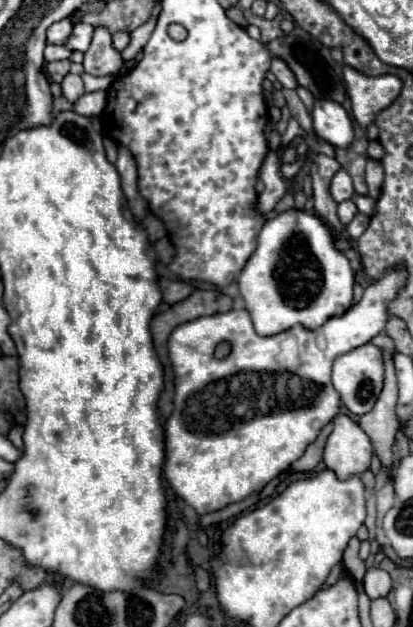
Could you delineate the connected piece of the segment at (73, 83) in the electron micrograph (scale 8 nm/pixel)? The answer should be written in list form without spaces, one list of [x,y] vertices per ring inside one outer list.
[[[69,73],[69,75],[63,79],[61,87],[63,87],[65,99],[67,99],[71,105],[77,103],[77,99],[85,93],[85,91],[83,91],[83,81],[81,81],[81,77],[79,77],[79,75],[73,75],[73,73]]]

